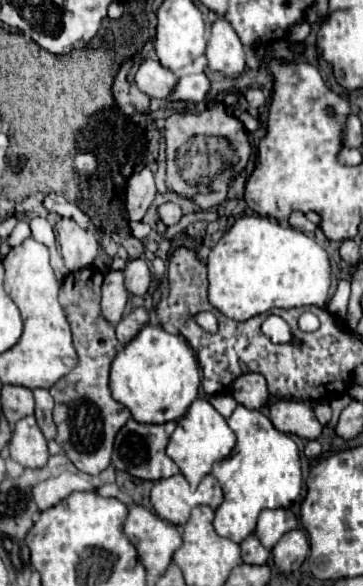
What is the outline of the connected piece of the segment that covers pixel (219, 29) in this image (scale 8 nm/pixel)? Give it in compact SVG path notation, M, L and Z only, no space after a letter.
M217 17L211 27L205 55L209 59L209 69L223 75L239 75L245 69L243 45L231 23L227 23L227 19L223 17Z

